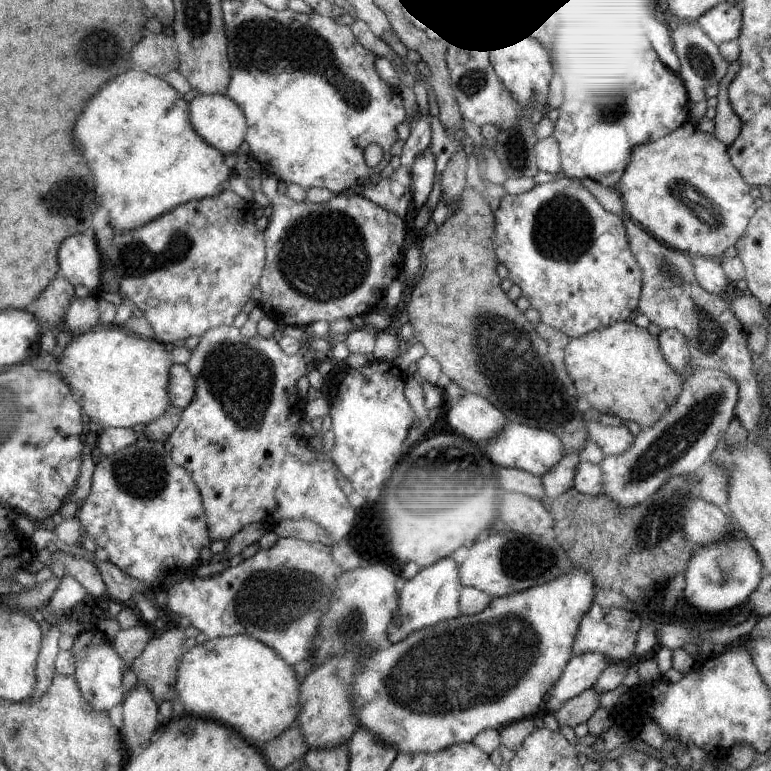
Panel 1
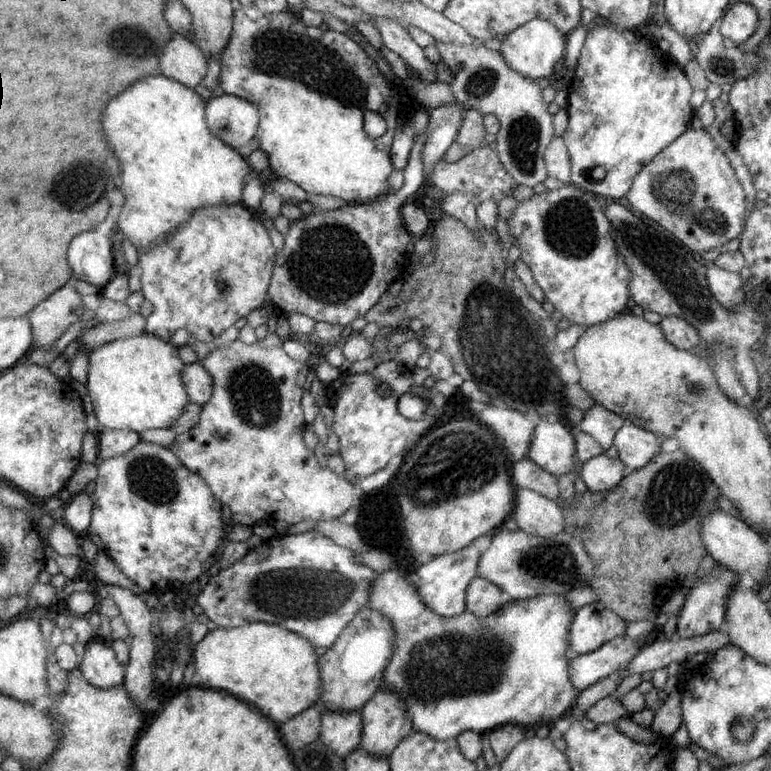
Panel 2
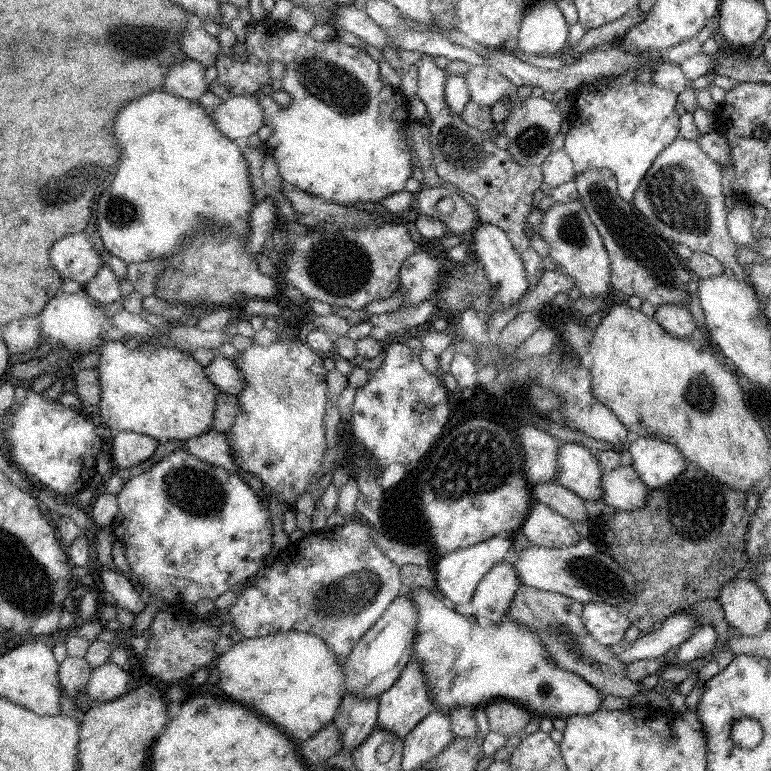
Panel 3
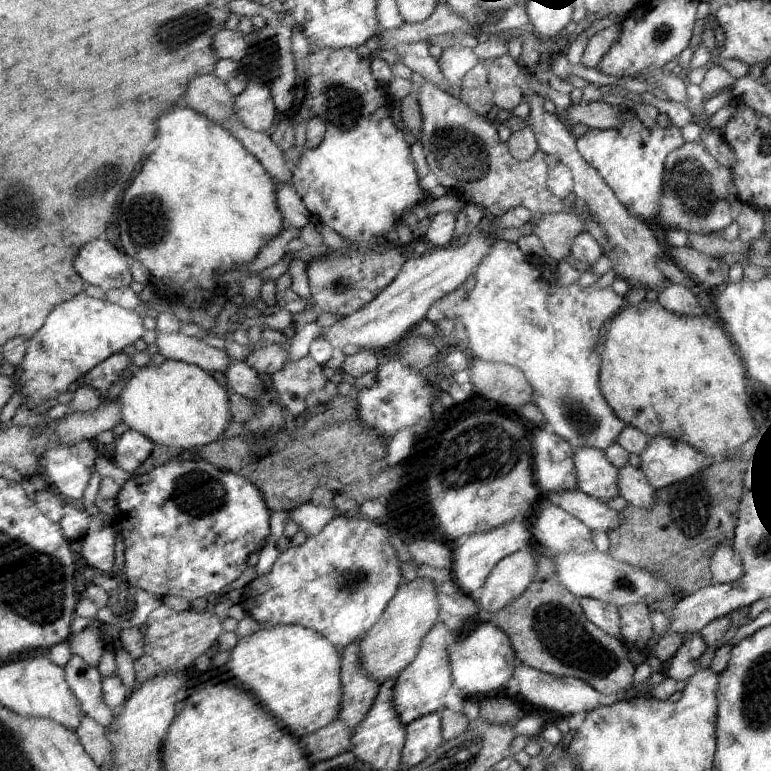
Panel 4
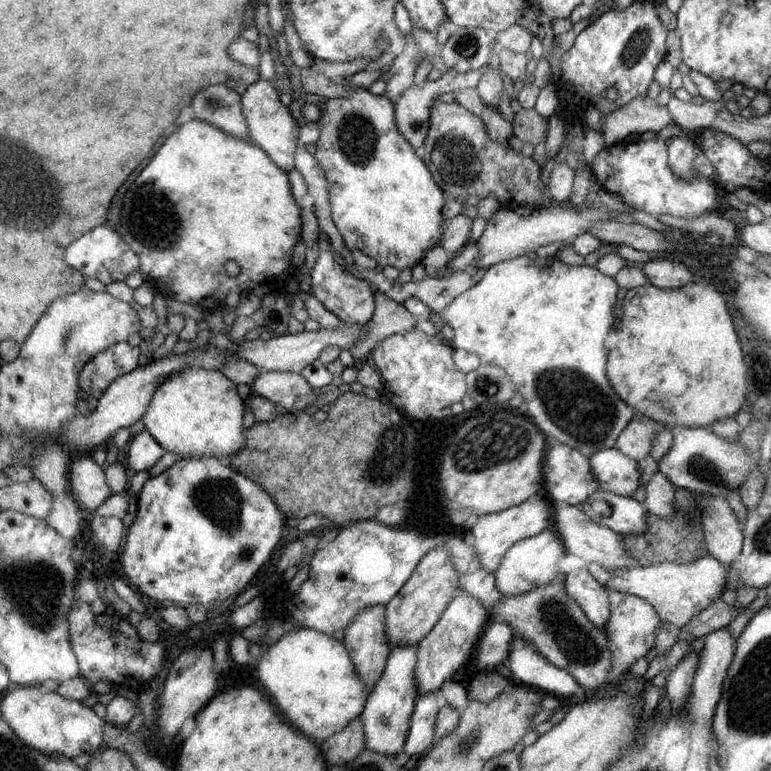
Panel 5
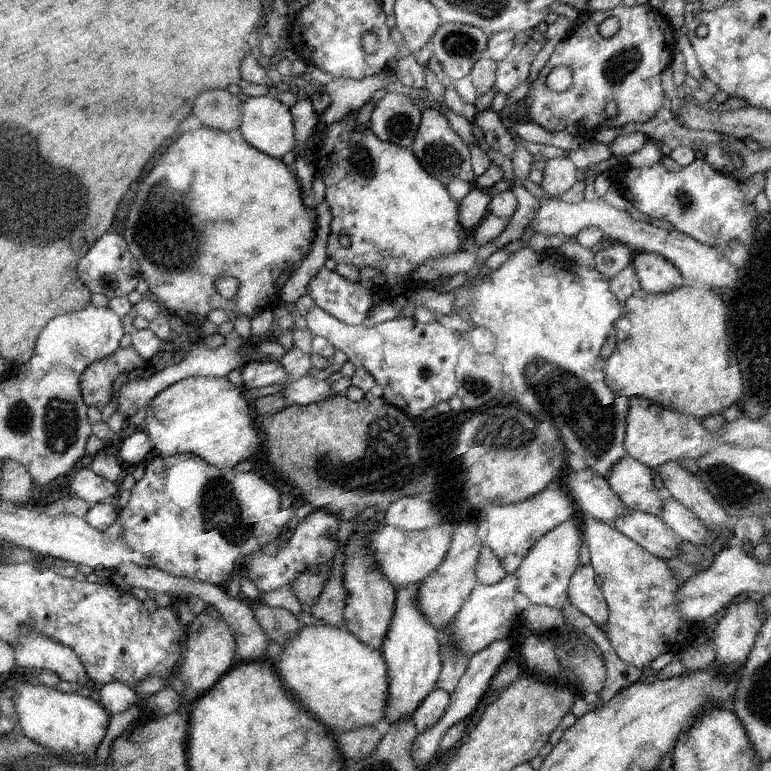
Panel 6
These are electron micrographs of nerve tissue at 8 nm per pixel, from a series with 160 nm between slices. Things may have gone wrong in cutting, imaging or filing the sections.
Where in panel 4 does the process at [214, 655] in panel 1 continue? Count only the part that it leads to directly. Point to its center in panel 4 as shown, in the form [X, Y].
[296, 671]

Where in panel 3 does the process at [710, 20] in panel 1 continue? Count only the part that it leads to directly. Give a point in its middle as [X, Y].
[741, 21]

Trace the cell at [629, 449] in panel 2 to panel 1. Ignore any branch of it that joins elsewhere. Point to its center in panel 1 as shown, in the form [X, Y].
[615, 440]

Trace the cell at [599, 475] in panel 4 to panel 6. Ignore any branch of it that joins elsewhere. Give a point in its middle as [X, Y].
[632, 480]

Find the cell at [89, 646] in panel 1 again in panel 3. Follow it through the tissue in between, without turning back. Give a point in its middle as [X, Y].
[108, 682]

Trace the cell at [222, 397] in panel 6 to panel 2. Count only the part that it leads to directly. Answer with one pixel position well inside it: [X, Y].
[139, 384]

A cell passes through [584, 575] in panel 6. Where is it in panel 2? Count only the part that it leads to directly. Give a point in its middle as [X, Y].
[592, 626]

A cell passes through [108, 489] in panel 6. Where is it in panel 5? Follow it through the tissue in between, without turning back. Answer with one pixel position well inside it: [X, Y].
[89, 483]

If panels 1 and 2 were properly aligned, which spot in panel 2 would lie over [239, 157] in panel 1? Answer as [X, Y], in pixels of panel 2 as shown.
[243, 157]

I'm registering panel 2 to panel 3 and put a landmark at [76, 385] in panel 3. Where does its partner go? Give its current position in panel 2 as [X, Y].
[80, 381]

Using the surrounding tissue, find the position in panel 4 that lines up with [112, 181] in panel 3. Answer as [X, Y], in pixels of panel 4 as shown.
[124, 183]

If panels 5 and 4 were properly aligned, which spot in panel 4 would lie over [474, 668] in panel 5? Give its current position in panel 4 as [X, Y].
[476, 674]

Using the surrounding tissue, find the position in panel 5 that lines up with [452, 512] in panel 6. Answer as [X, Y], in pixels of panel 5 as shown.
[446, 511]

